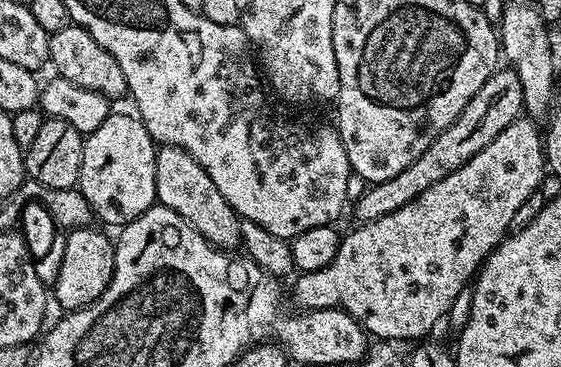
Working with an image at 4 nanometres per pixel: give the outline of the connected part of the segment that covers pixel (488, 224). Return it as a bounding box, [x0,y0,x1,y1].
[294,118,545,342]

